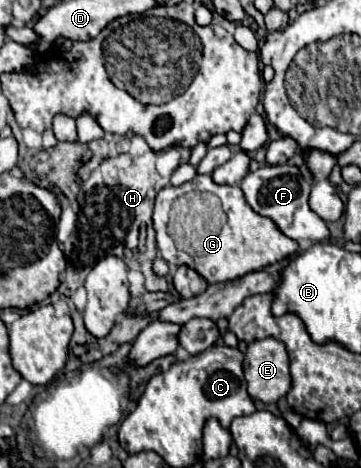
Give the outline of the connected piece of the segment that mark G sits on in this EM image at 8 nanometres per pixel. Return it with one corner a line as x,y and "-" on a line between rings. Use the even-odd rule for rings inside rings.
199,173
187,185
169,185
159,191
153,211
153,227
161,257
173,267
193,267
211,285
259,271
265,265
291,257
299,247
297,241
283,237
271,219
255,213
247,205
239,187
217,185
211,177

